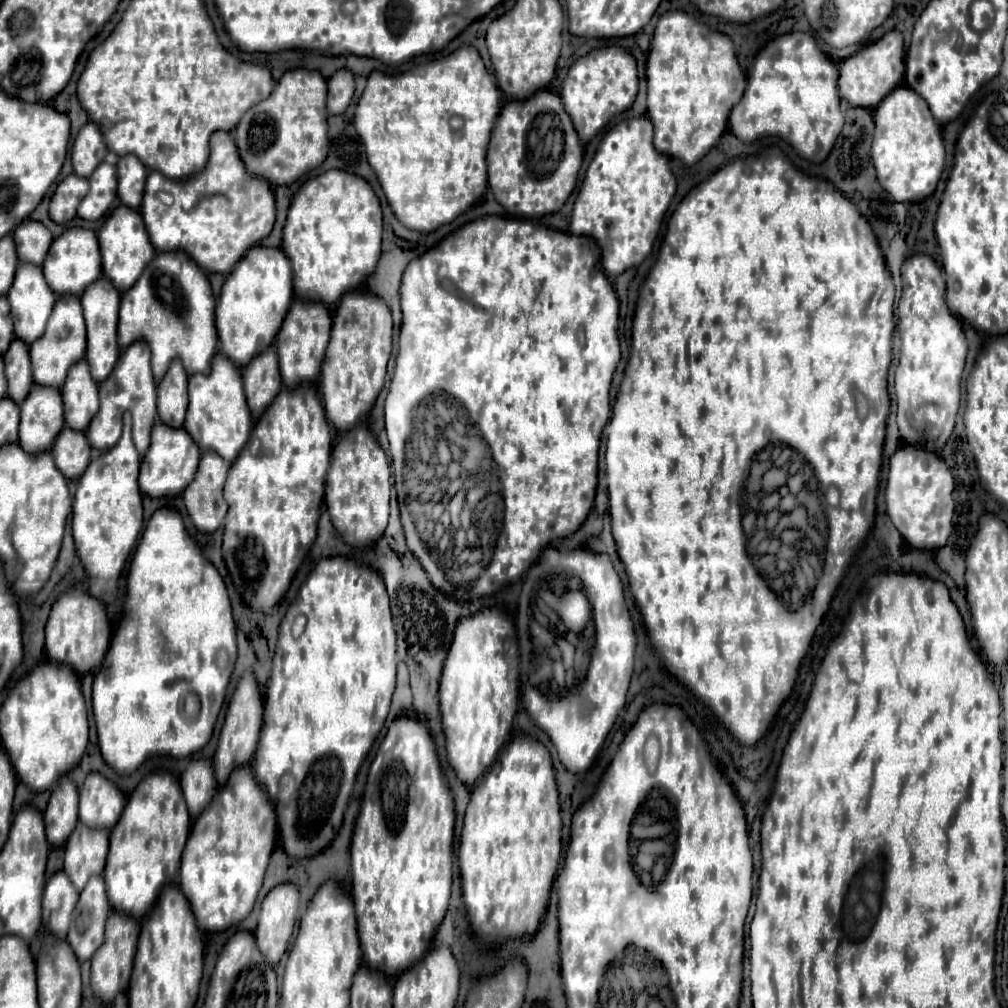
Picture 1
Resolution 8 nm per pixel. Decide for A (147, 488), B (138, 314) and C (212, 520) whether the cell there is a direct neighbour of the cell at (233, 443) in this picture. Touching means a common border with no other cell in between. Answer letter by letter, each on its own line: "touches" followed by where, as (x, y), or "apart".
A: touches (192, 438)
B: touches (208, 366)
C: touches (217, 453)

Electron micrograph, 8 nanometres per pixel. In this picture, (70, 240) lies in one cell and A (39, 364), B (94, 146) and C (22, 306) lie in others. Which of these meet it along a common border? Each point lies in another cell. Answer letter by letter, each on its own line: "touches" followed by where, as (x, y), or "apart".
A: touches (69, 293)
B: apart
C: touches (46, 282)

